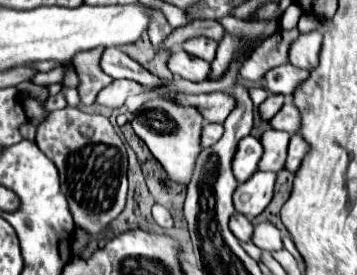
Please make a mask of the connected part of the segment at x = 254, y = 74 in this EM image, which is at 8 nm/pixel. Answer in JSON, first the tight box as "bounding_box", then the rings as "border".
{"bounding_box":[240,30,298,82],"border":[[[278,30],[270,38],[266,38],[242,64],[240,76],[250,82],[260,82],[264,74],[276,66],[288,64],[288,50],[292,42],[298,38],[298,30]]]}

